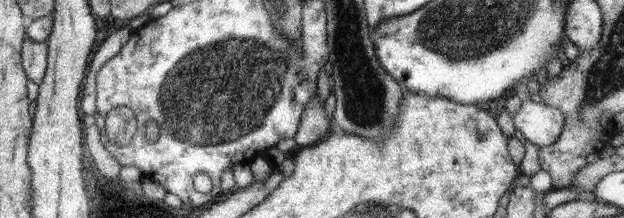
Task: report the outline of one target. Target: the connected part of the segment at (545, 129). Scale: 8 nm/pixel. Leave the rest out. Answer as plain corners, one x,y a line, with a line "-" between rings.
537,98
522,99
521,107
512,117
515,129
538,148
553,145
561,135
564,115

